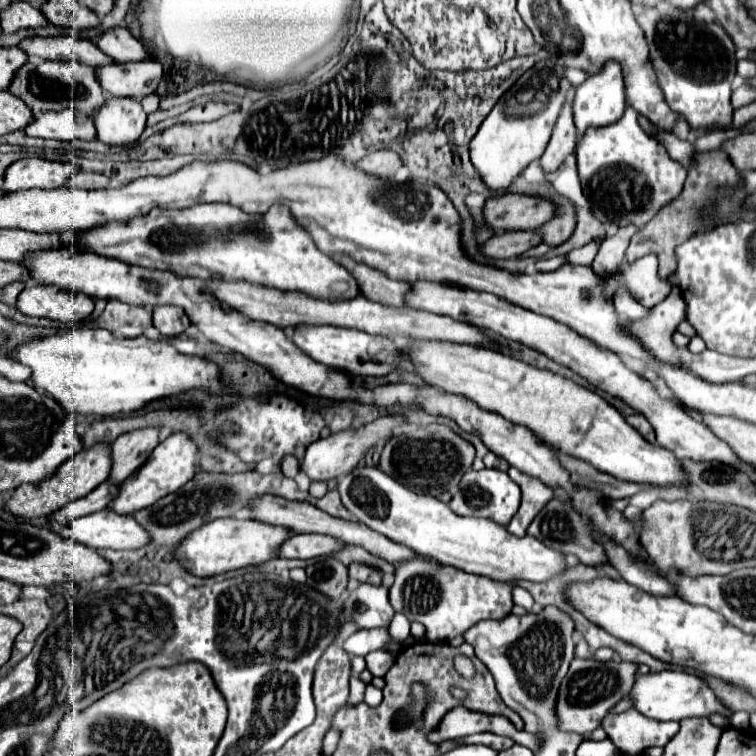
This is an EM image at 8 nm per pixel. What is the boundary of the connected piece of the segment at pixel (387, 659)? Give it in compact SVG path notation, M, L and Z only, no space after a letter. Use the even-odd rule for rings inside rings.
M376 651L372 655L368 653L366 663L368 663L368 671L374 677L384 677L388 673L388 669L392 667L392 655L388 651Z

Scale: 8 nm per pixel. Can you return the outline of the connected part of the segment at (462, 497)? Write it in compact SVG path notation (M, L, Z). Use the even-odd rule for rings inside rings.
M496 469L468 471L468 473L464 473L460 487L468 487L468 489L458 489L458 493L448 503L450 509L458 515L486 517L498 525L508 525L520 507L520 489L504 471L496 471Z

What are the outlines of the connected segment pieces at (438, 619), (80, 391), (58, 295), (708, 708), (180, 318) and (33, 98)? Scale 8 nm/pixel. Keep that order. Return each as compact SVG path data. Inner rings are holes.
M414 557L396 569L390 587L390 605L410 621L422 623L428 641L434 643L448 643L482 619L504 619L514 607L512 585L496 585L496 581L488 581L488 577L476 577L428 557Z
M72 329L68 333L30 339L20 343L14 351L8 353L8 359L22 363L32 369L32 383L36 389L44 389L50 393L68 413L92 413L92 415L116 415L130 413L152 399L172 397L180 391L188 391L194 387L206 387L218 391L222 387L218 379L218 367L204 357L182 355L166 341L150 341L146 337L134 339L116 339L106 329Z
M28 283L18 295L16 307L30 317L48 317L62 323L74 323L92 313L94 301L84 293L68 293L64 289L56 289L54 285Z
M658 671L638 675L628 697L632 699L632 707L636 711L658 721L680 721L682 717L708 717L710 713L722 713L726 717L732 715L716 701L716 695L708 689L708 685L704 685L702 679L684 671Z
M156 305L152 319L154 319L154 327L164 337L180 335L190 327L188 315L184 313L184 309L176 307L176 305Z
M30 59L26 65L22 65L8 87L8 91L16 97L20 97L32 111L58 111L64 107L76 107L84 113L94 113L96 105L104 99L104 93L96 81L94 69L80 67L76 61L42 61L42 59ZM56 85L66 89L56 89Z

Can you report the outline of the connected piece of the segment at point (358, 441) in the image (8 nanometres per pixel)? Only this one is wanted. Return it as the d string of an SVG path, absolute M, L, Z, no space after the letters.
M384 417L378 419L366 427L360 429L348 429L348 431L340 431L334 433L326 439L318 439L314 441L308 449L304 459L300 461L300 471L308 475L310 481L330 481L330 479L338 479L344 473L348 473L348 469L354 469L358 465L358 461L362 459L362 455L372 449L374 445L378 445L378 441L382 439L390 439L392 437L392 429L402 425L402 419L394 419L394 417Z

